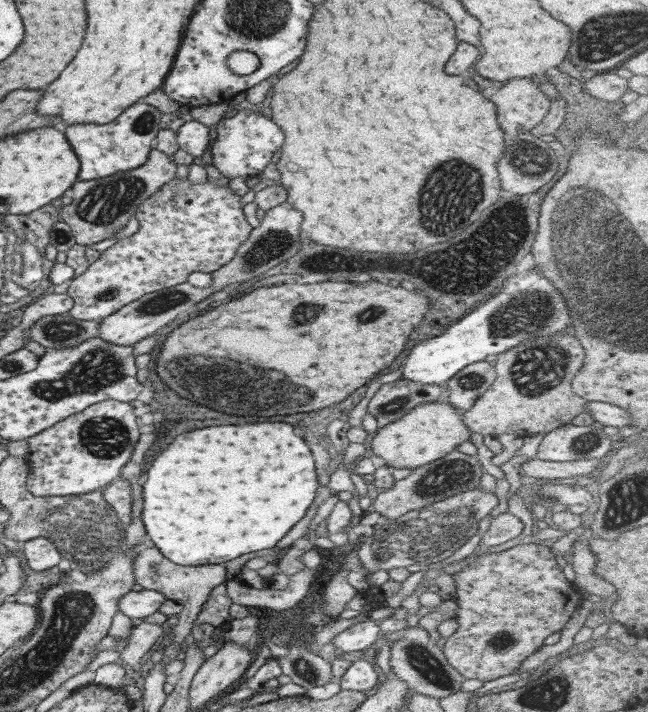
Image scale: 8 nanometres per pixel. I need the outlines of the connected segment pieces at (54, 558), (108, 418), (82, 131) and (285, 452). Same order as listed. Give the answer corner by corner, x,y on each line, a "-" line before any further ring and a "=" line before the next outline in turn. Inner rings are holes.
44,537
23,541
23,556
27,559
27,566
32,572
43,572
58,562
64,555
55,548
51,541
=
109,399
92,404
81,412
66,416
53,426
26,439
23,454
28,469
25,488
33,496
82,495
103,488
120,476
120,470
129,460
132,448
139,438
135,414
130,403
=
137,102
125,108
124,112
109,124
73,124
65,128
65,138
71,144
75,156
79,158
79,180
93,180
109,176
114,172
131,170
147,160
154,146
154,138
159,130
162,114
151,105
=
283,422
209,426
179,434
151,460
145,476
141,522
155,548
180,566
221,564
247,552
271,548
305,514
317,488
307,444

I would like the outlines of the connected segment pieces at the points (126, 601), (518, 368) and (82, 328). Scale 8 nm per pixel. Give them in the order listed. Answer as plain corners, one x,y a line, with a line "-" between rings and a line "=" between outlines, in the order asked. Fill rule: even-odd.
151,590
130,591
117,601
117,612
131,619
143,619
159,609
166,599
=
569,334
539,336
507,352
501,352
493,366
497,372
493,382
477,397
471,408
460,413
464,425
470,432
481,436
515,434
523,438
546,433
569,423
577,414
581,414
587,403
570,387
582,362
583,350
=
68,313
44,316
25,331
26,340
37,342
46,349
71,348
98,334
98,321
75,320

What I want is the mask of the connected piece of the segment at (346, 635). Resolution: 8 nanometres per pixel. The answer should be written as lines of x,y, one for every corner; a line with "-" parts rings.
363,620
334,635
330,643
338,653
350,653
373,646
380,629
373,620

